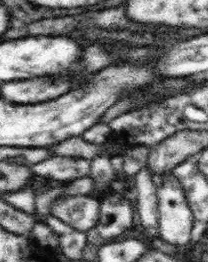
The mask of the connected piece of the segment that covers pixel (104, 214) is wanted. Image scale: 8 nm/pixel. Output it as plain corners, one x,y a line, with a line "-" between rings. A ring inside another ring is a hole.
111,193
106,198
100,198
97,224
85,233
87,245
102,246
132,227
132,206
132,200
122,193

